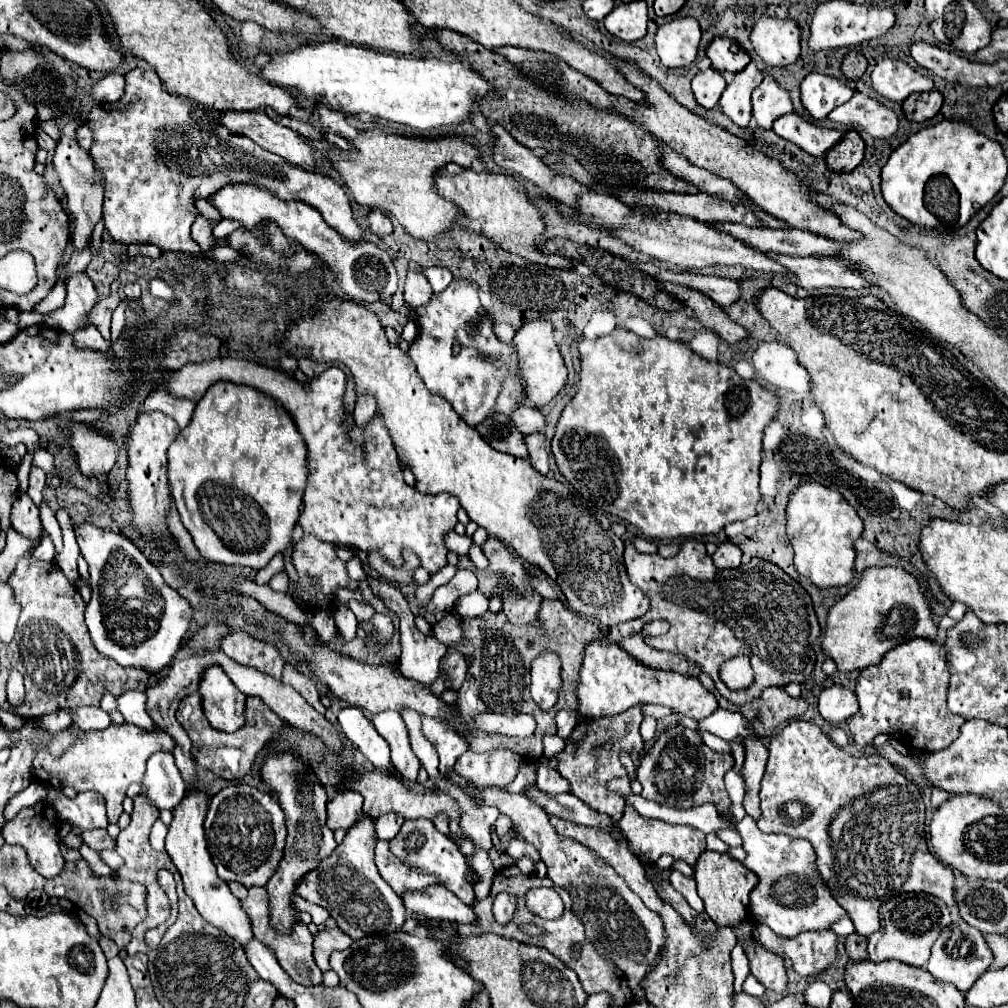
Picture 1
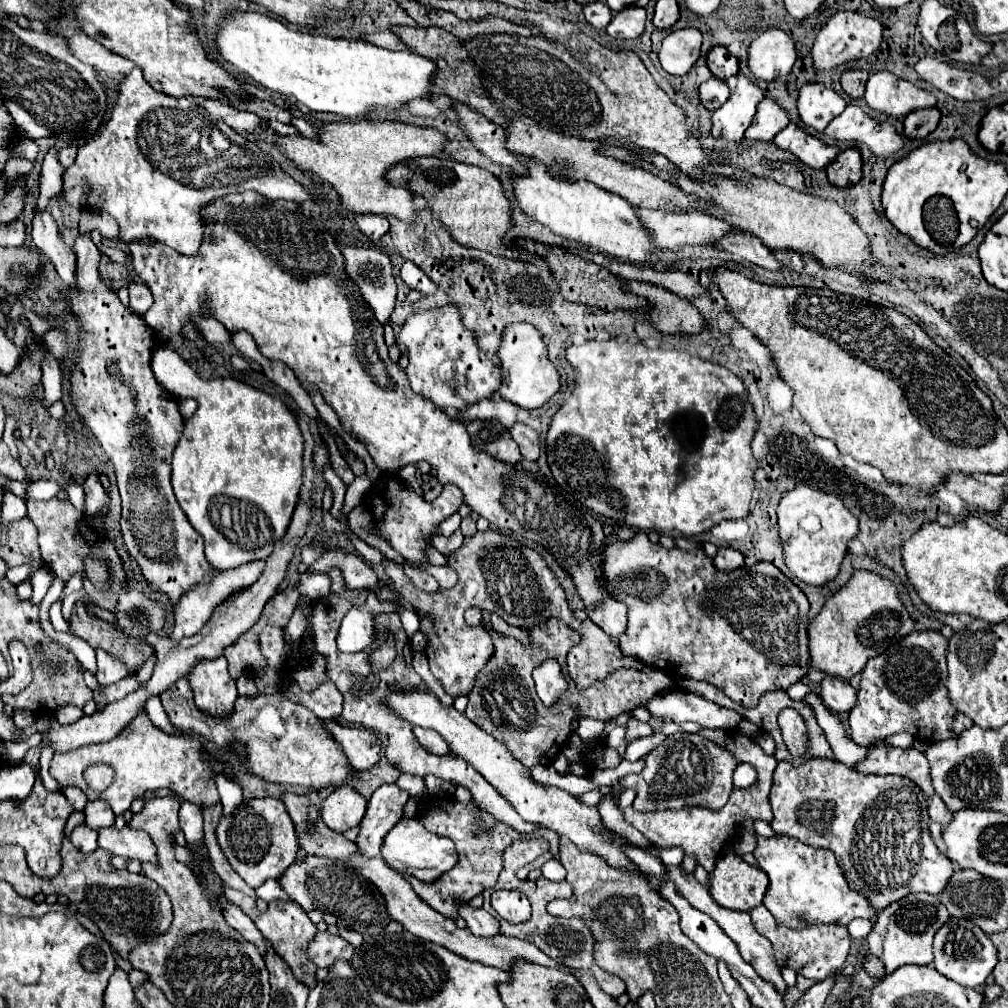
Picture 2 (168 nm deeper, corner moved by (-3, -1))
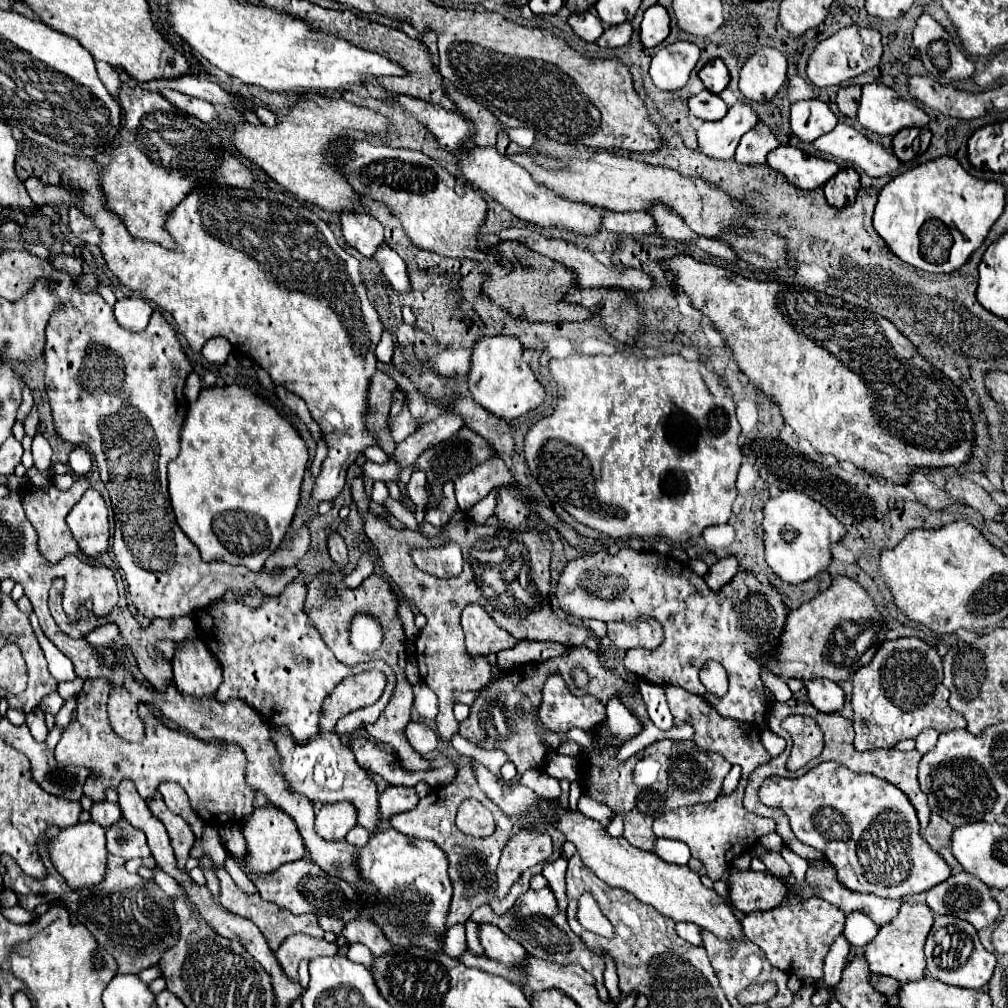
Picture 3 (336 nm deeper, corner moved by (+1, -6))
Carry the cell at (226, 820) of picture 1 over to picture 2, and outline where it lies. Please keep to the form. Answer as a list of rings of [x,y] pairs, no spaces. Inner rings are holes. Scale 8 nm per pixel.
[[[275,797],[243,801],[243,805],[233,815],[221,817],[217,827],[217,841],[231,867],[253,889],[263,885],[267,879],[281,877],[281,873],[285,873],[285,869],[295,863],[299,851],[295,825],[283,801]]]

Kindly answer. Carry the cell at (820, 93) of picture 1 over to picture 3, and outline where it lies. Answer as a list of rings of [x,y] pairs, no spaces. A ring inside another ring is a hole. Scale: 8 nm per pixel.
[[[817,98],[799,100],[791,106],[791,130],[803,142],[815,142],[825,132],[831,132],[835,124],[837,116]]]

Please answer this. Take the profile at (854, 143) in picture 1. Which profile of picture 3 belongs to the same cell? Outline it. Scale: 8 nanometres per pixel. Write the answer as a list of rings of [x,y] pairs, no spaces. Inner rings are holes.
[[[853,168],[839,170],[829,182],[825,182],[825,198],[831,206],[847,206],[855,200],[855,194],[859,190],[859,174]]]

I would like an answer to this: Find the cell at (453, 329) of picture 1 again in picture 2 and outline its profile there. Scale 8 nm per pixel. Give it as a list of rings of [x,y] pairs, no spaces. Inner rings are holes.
[[[455,305],[413,313],[397,333],[395,345],[399,347],[401,355],[407,355],[409,363],[405,373],[411,389],[433,401],[435,407],[445,413],[449,413],[449,409],[461,411],[475,401],[493,397],[497,393],[497,385],[501,385],[499,365],[477,347],[473,331],[463,327],[459,309]]]

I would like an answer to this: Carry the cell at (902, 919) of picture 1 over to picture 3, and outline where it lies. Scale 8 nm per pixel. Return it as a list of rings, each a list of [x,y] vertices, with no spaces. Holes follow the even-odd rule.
[[[903,902],[899,908],[899,914],[879,928],[877,936],[865,946],[865,960],[869,962],[869,970],[875,974],[883,974],[889,978],[903,982],[919,980],[925,972],[925,954],[923,946],[927,940],[927,934],[933,926],[933,910],[925,906],[925,902]]]

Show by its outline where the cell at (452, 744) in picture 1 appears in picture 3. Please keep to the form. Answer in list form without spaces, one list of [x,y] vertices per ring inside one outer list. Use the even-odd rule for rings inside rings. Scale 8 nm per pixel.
[[[409,722],[405,734],[407,734],[407,740],[411,742],[411,746],[413,746],[419,754],[429,754],[429,752],[433,752],[433,750],[437,748],[437,744],[439,744],[437,732],[435,732],[431,726],[423,724],[423,722]]]

